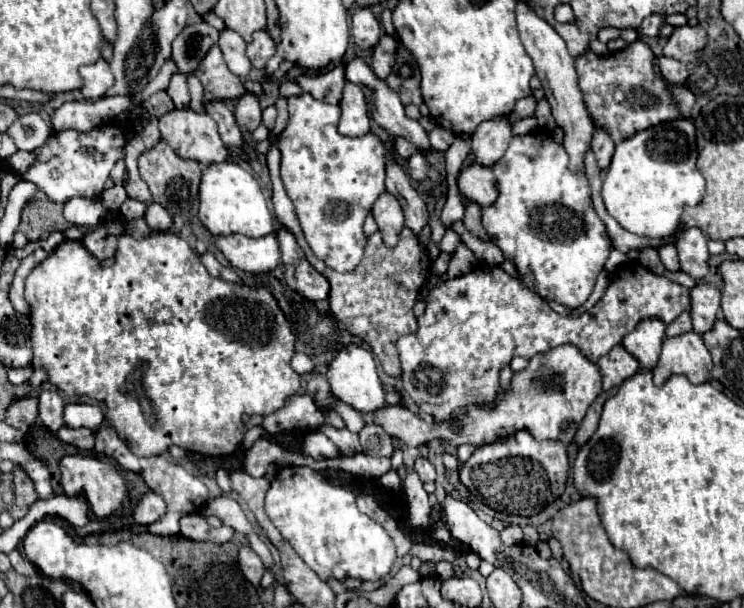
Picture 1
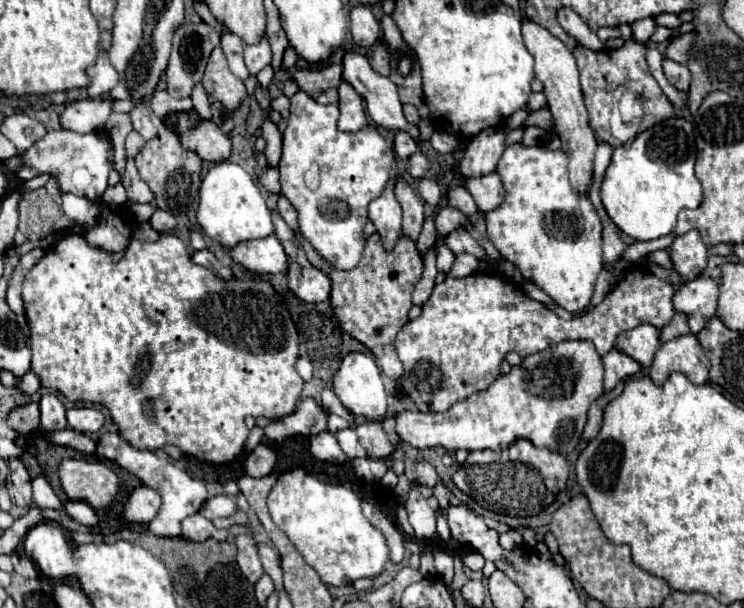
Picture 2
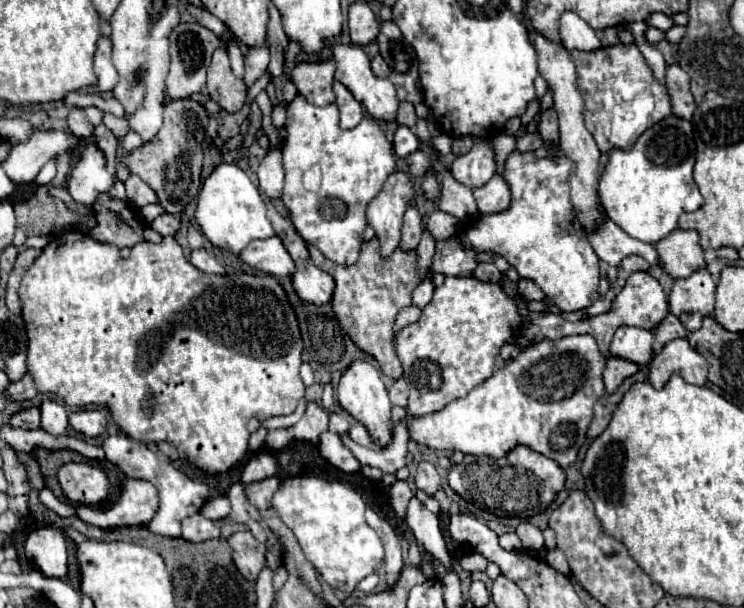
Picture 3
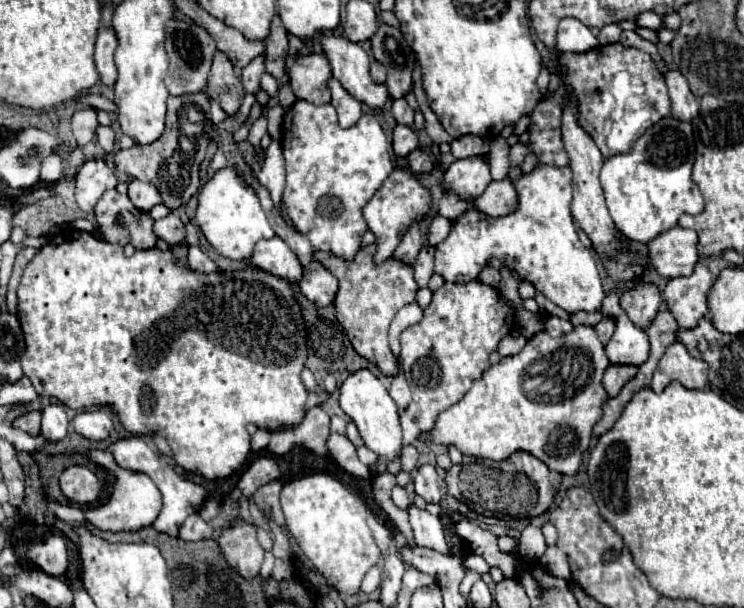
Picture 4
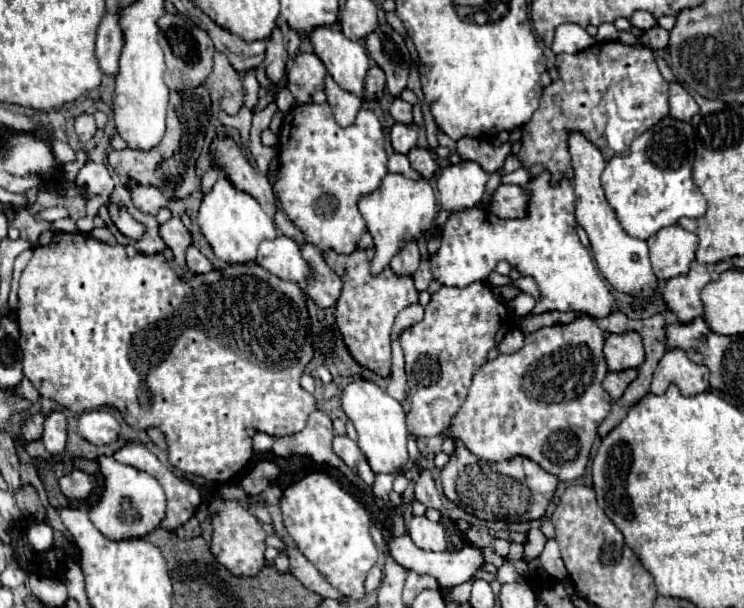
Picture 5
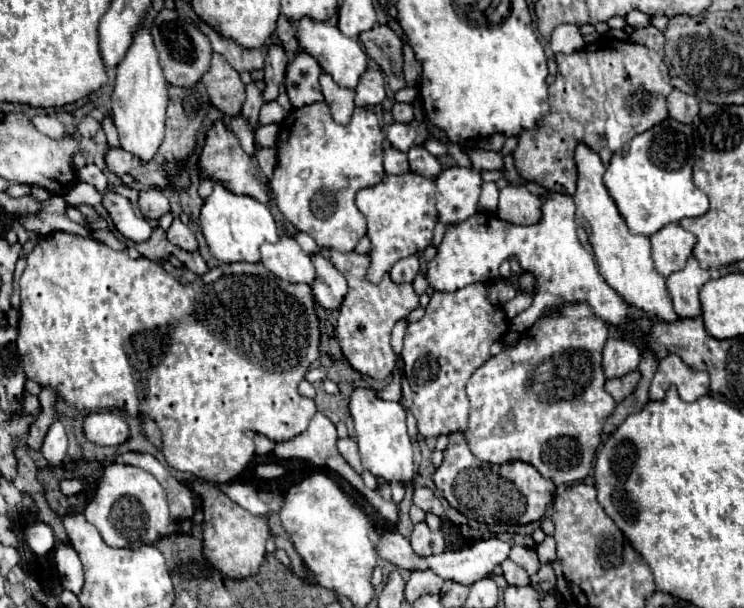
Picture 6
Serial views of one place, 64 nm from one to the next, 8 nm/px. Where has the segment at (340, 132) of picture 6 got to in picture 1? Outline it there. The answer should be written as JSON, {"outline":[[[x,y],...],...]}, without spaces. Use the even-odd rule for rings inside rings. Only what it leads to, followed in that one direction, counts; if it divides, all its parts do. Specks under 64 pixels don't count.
{"outline":[[[306,92],[288,98],[288,112],[290,112],[288,126],[280,134],[280,152],[282,152],[280,176],[286,194],[294,202],[302,232],[314,254],[338,272],[350,272],[358,266],[358,262],[364,256],[366,246],[366,234],[362,230],[364,218],[370,214],[374,200],[386,190],[384,180],[386,180],[388,148],[374,132],[368,132],[358,138],[338,134],[336,126],[340,118],[340,108],[320,102]]]}

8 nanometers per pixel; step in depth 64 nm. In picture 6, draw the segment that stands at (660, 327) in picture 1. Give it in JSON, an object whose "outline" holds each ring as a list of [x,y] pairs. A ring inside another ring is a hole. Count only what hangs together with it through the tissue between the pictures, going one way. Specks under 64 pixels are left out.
{"outline":[[[608,338],[608,344],[604,346],[602,356],[602,368],[606,380],[622,378],[630,372],[634,372],[640,364],[642,352],[628,340],[622,338]]]}

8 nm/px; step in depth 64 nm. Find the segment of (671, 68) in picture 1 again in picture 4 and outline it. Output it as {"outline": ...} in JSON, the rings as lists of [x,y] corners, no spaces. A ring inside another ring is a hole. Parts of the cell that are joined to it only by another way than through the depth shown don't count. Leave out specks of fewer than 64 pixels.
{"outline":[[[670,70],[666,74],[666,84],[672,100],[672,116],[678,120],[692,120],[700,108],[694,94],[688,88],[686,78],[676,70]]]}

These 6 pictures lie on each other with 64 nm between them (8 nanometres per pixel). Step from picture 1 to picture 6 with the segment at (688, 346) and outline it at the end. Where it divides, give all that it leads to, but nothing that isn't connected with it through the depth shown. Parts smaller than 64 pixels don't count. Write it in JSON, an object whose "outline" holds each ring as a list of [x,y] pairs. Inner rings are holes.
{"outline":[[[668,354],[660,360],[658,370],[650,384],[650,400],[660,402],[666,396],[670,386],[678,388],[678,394],[684,402],[694,402],[700,396],[710,394],[710,378],[706,372],[696,372],[688,368],[676,354]]]}

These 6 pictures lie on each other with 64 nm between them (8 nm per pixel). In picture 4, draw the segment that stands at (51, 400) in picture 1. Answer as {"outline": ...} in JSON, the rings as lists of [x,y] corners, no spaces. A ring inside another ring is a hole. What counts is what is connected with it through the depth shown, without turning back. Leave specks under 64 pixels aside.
{"outline":[[[50,404],[42,410],[42,436],[48,442],[60,442],[64,440],[68,430],[68,416],[64,412],[62,406],[58,404]]]}

